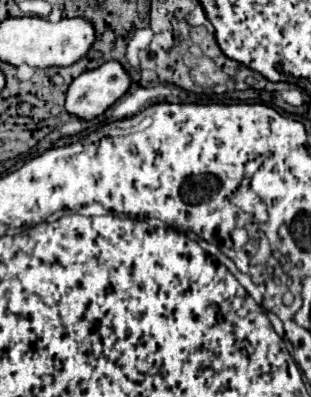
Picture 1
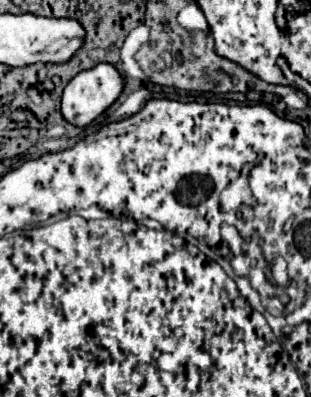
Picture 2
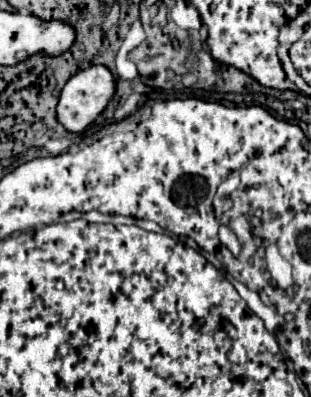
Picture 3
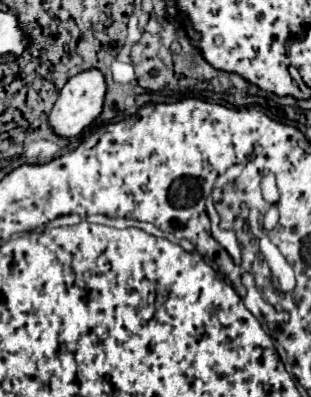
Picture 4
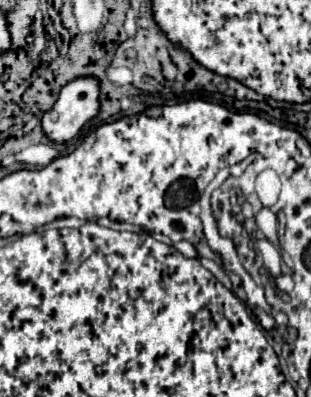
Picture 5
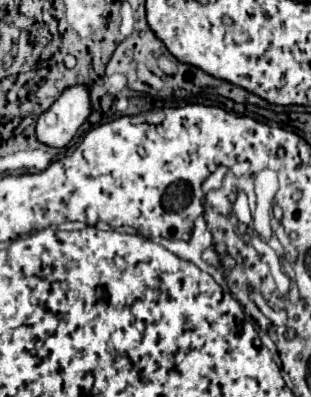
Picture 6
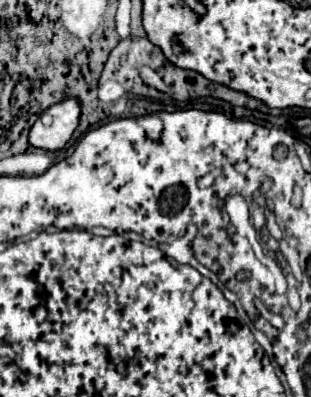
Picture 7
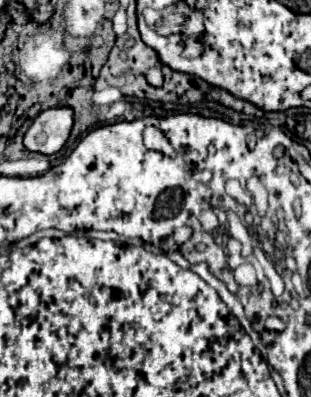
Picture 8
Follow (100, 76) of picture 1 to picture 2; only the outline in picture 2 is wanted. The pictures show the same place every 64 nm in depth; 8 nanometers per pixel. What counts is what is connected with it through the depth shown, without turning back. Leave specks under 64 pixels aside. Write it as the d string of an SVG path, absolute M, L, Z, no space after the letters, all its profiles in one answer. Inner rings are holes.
M106 62L98 64L92 70L80 72L68 82L68 86L64 88L64 96L62 96L62 114L70 124L88 126L122 94L122 90L124 90L124 78L116 70L116 66L106 64Z

